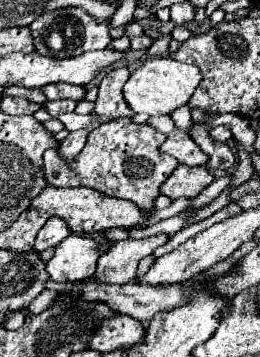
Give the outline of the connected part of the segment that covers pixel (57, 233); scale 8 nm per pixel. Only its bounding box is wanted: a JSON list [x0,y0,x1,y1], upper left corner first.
[33,217,69,253]

